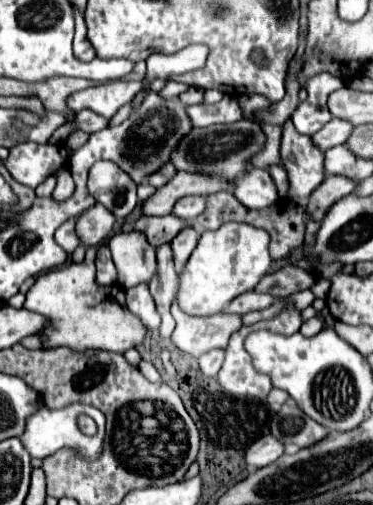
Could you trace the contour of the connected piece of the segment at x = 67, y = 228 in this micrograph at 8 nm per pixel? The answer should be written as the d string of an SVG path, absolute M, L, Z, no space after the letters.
M69 219L69 223L63 223L63 225L55 231L55 239L57 239L57 243L71 255L71 253L81 245L79 235L75 233L75 219Z

